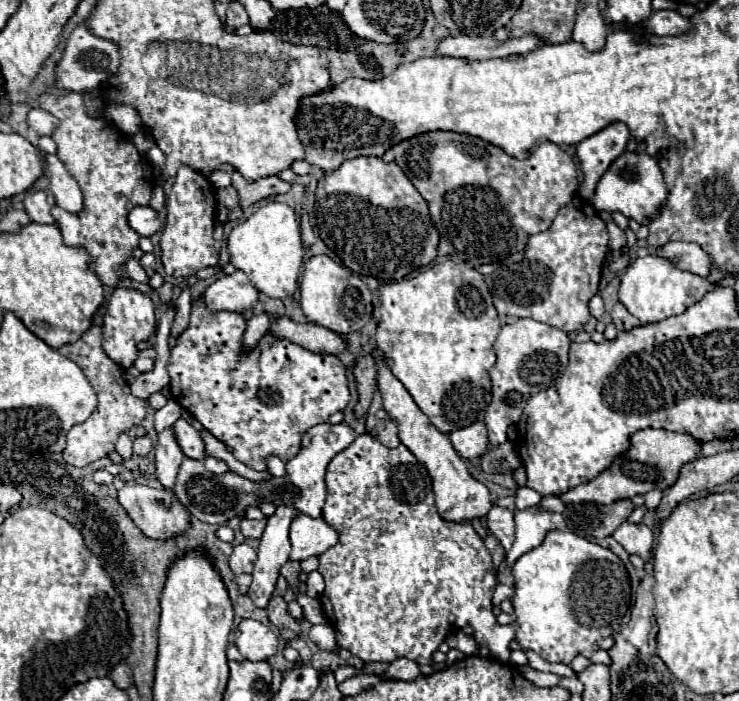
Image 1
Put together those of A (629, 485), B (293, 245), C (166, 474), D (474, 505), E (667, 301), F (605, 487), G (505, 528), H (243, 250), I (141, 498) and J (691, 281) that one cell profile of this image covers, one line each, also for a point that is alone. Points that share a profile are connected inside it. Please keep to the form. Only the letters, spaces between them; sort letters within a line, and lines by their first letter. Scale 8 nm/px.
A F
B H
C
D
E J
G
I

